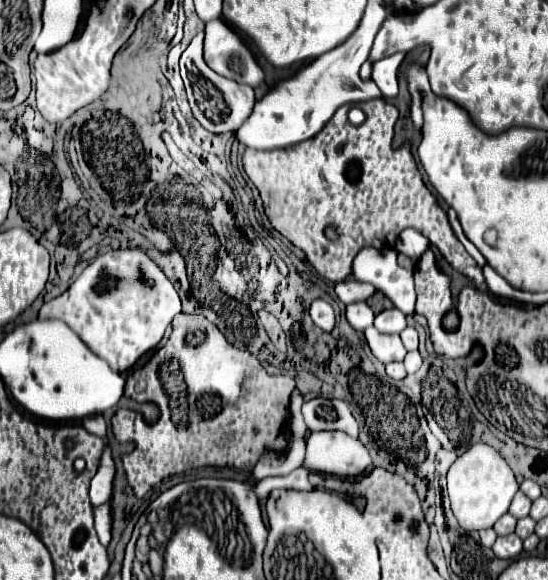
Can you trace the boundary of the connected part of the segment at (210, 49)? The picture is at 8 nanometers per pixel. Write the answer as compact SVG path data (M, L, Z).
M220 19L206 23L204 59L210 69L232 81L248 83L252 87L258 87L264 81L264 73L250 49L240 37L232 37L232 29L226 23L220 25Z

